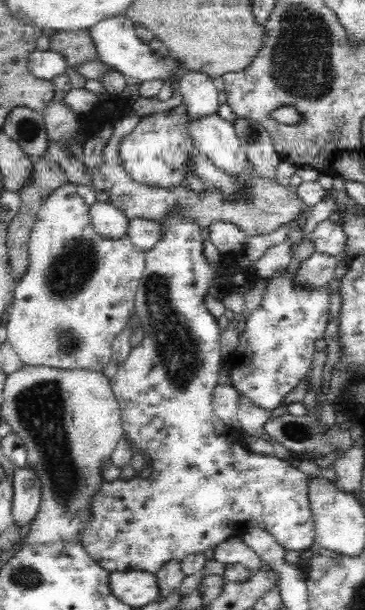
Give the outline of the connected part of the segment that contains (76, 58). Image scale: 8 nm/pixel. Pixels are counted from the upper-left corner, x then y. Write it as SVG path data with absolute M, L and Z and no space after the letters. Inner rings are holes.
M88 30L56 32L49 37L48 49L62 54L68 68L82 67L97 58L95 43Z

